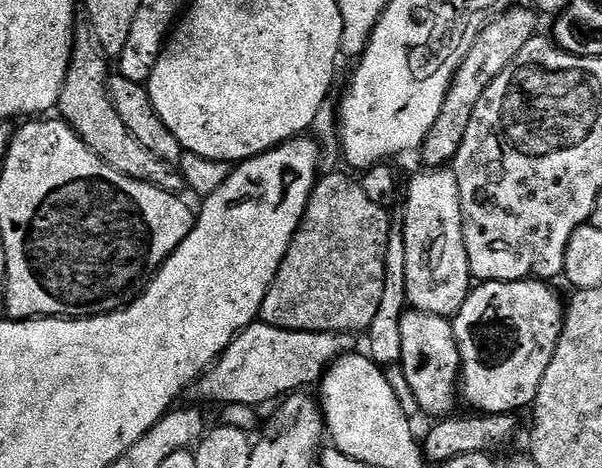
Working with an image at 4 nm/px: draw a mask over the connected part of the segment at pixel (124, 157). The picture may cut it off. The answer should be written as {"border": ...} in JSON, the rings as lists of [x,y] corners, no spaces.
{"border":[[[89,26],[78,27],[73,38],[73,56],[69,59],[67,78],[61,91],[60,119],[70,124],[84,144],[103,162],[119,170],[119,174],[127,174],[168,192],[180,193],[186,187],[181,172],[159,158],[159,154],[151,154],[151,150],[147,150],[147,146],[143,146],[143,142],[139,142],[139,138],[131,134],[119,110],[115,110],[113,99],[109,97],[111,69],[108,63],[110,61],[101,48],[96,31]]]}

